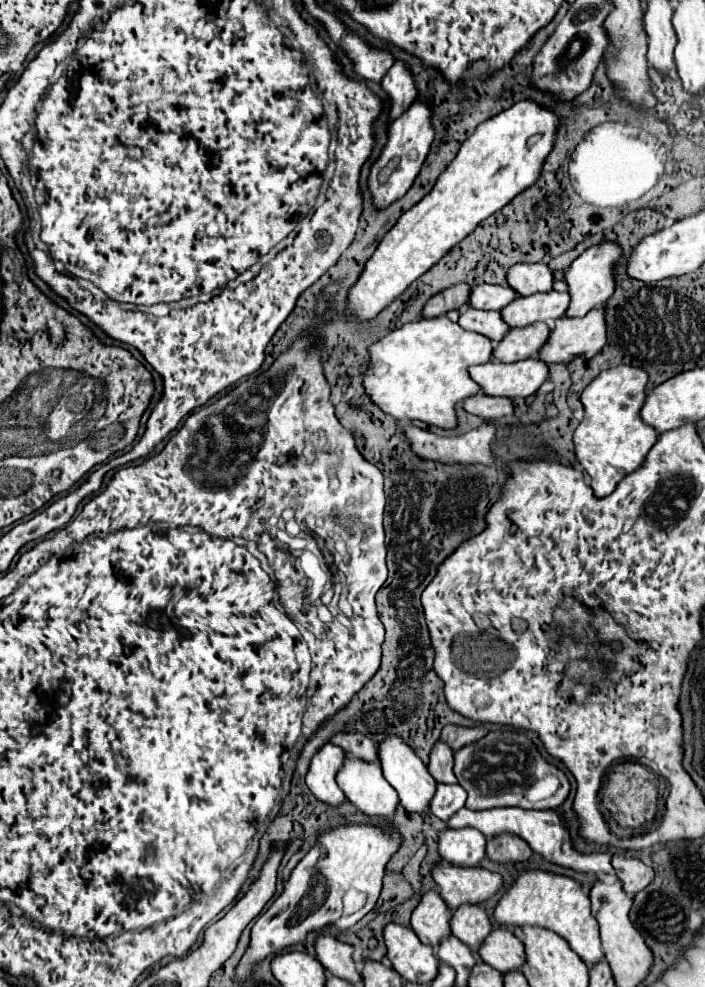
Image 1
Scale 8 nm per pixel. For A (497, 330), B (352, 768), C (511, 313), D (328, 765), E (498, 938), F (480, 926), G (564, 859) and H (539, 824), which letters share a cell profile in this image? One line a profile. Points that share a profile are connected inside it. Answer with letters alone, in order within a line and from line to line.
A
B
C
D
E
F
G H

